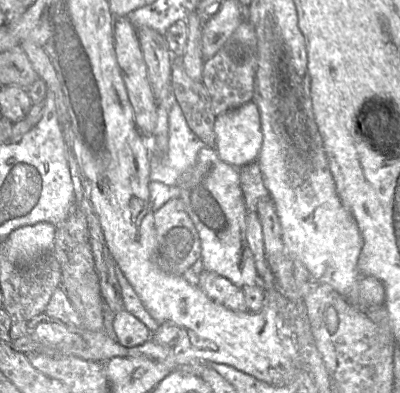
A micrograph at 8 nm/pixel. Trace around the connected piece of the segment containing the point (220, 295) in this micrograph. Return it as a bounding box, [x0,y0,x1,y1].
[198,270,248,312]

